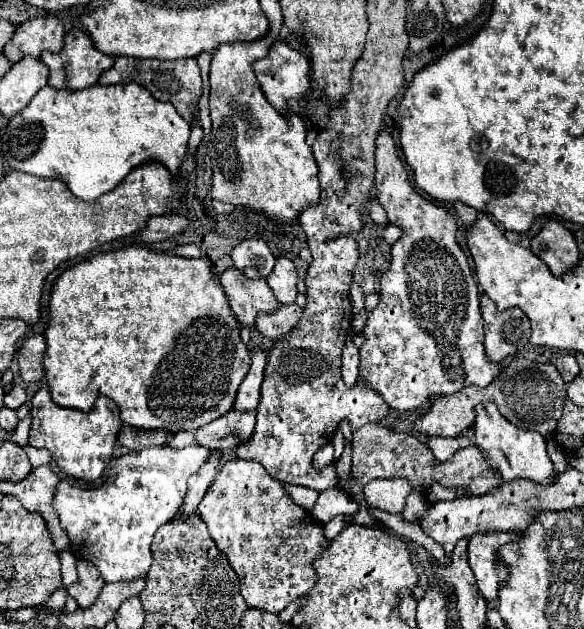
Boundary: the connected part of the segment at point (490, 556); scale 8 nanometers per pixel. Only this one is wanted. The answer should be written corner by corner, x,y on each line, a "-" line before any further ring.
491,532
491,534
477,534
469,540
469,566
475,574
479,594
493,602
497,600
499,586
507,582
507,568
501,562
499,548
509,542
517,542
521,532

